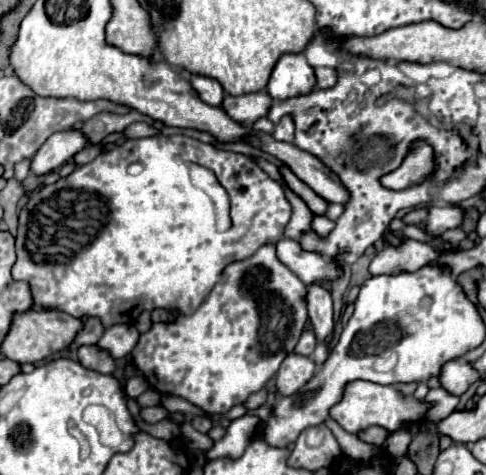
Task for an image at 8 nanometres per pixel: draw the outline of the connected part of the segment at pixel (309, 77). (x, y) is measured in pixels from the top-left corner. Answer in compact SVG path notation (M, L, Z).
M283 54L269 78L267 92L277 100L309 94L315 86L315 72L303 54Z

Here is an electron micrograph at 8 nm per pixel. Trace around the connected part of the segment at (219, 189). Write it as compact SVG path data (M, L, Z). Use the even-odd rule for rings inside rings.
M189 164L189 174L191 174L191 182L193 186L201 188L215 206L215 216L217 216L217 230L223 232L231 226L231 218L229 218L229 194L227 190L219 184L217 176L213 174L213 170L199 166L199 164Z

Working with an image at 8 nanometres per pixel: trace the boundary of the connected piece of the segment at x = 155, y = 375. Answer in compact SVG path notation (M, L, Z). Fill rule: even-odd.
M265 244L253 256L229 264L229 276L213 286L207 300L191 316L179 316L171 324L153 324L149 332L141 334L131 352L133 364L157 392L181 396L207 414L227 414L235 404L243 404L249 394L259 392L275 376L285 356L293 352L307 322L305 298L307 286L277 258L275 244ZM253 292L275 292L277 296L257 302Z

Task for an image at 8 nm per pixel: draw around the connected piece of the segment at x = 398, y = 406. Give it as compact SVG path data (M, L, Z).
M353 380L345 386L343 392L343 400L337 402L331 410L329 416L339 422L341 428L345 428L351 434L357 434L369 426L381 426L389 432L399 430L403 424L407 422L415 422L417 418L421 418L425 412L429 410L429 404L419 402L411 396L403 396L397 388L393 386L383 386L383 384L375 384L375 382L367 382L367 380Z

